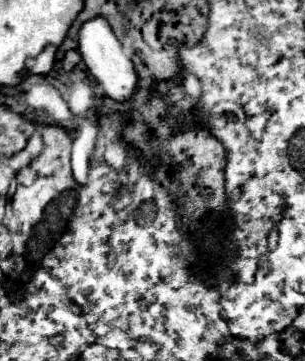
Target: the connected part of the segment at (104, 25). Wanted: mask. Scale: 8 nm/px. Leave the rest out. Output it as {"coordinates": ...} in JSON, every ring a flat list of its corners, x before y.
{"coordinates":[[95,17,81,27,81,31,79,31,79,51,81,51,81,57,83,57,85,65,89,67,91,75,103,87,107,97,111,97,117,103,125,103,125,101,133,99,133,95,137,91,139,77,135,73,135,67,133,67,131,59,123,53,121,43,117,41,109,23,103,17]]}

